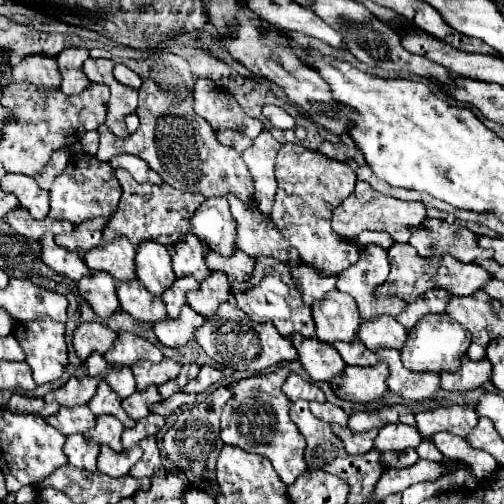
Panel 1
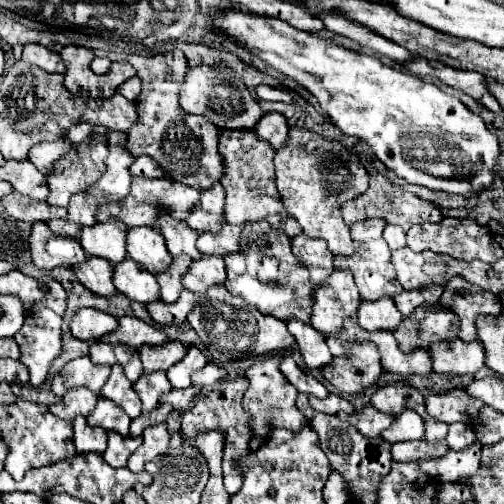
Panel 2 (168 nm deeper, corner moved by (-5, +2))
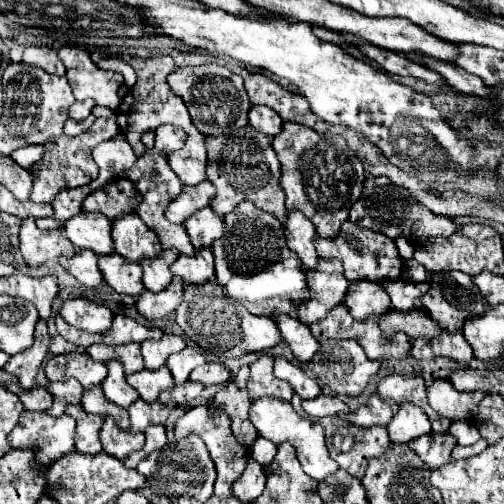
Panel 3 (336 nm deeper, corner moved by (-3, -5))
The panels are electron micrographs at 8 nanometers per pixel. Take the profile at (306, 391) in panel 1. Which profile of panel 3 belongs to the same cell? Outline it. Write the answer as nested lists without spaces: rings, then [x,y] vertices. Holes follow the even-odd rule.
[[[283,357],[275,361],[275,375],[287,381],[301,399],[315,399],[321,395],[321,387],[317,385],[317,381],[311,379],[299,365],[293,365]]]

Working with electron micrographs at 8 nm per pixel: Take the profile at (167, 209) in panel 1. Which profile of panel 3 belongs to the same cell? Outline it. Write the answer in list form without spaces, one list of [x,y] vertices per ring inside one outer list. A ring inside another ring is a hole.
[[[129,179],[115,181],[111,187],[99,189],[91,193],[83,201],[83,211],[85,213],[101,213],[109,217],[111,221],[125,217],[125,215],[135,215],[137,205],[143,201],[143,197],[137,193],[135,185]]]

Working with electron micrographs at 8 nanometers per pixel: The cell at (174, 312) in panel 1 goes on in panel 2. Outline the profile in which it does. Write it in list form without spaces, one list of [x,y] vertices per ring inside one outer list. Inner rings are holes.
[[[175,256],[173,262],[169,264],[169,268],[165,272],[157,274],[157,282],[161,286],[161,300],[165,300],[165,302],[177,300],[177,296],[183,288],[181,286],[181,276],[189,268],[189,264],[191,264],[189,256]]]

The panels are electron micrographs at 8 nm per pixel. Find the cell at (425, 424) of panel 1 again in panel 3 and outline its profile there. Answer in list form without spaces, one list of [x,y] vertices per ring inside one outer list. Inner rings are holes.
[[[435,381],[427,389],[429,405],[441,415],[451,421],[469,419],[477,413],[479,401],[483,395],[479,393],[459,393],[455,387],[451,387],[449,381]]]

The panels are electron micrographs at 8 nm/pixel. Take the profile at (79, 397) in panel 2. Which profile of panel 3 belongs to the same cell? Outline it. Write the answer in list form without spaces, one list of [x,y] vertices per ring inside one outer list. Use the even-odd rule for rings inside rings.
[[[69,379],[63,383],[49,383],[47,389],[53,395],[53,405],[51,409],[47,409],[47,415],[51,417],[61,417],[67,405],[77,405],[81,403],[81,397],[83,397],[83,387],[79,387],[75,379]]]

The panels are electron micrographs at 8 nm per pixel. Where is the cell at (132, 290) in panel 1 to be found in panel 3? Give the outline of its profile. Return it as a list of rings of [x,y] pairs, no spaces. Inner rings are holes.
[[[113,253],[113,255],[99,257],[99,267],[103,271],[107,285],[111,285],[117,293],[137,297],[145,291],[139,263],[127,263],[127,259]]]

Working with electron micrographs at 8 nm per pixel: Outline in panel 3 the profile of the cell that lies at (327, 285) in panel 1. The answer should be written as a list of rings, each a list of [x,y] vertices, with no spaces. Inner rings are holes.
[[[289,211],[287,223],[285,223],[287,247],[299,255],[299,259],[303,261],[307,269],[317,267],[319,263],[319,257],[313,245],[315,237],[317,237],[315,225],[311,225],[309,219],[301,211]]]

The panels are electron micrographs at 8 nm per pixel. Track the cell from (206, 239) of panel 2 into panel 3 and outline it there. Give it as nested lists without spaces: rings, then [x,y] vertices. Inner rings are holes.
[[[205,207],[195,215],[191,215],[191,219],[187,219],[185,229],[191,237],[193,247],[203,249],[203,247],[211,247],[213,241],[221,239],[227,231],[227,225],[219,215],[215,215],[215,211],[211,211],[211,207]]]

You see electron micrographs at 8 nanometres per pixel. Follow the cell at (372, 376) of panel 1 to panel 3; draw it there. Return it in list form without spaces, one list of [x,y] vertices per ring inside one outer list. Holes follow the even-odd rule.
[[[327,341],[315,353],[315,361],[311,361],[311,371],[317,375],[319,383],[325,389],[337,395],[357,397],[367,387],[369,379],[379,373],[379,363],[367,359],[363,347],[359,347],[359,343],[355,341]]]

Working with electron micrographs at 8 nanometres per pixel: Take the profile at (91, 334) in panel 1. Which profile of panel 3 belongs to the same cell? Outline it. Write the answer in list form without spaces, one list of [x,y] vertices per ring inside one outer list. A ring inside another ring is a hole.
[[[71,299],[63,303],[61,317],[67,325],[87,331],[87,333],[103,333],[111,327],[113,313],[101,305],[87,299]]]

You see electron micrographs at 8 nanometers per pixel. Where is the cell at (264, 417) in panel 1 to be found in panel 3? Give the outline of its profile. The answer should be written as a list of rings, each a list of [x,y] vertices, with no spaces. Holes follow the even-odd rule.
[[[263,355],[251,365],[251,377],[247,381],[247,391],[251,401],[257,401],[263,395],[269,395],[281,401],[291,401],[293,389],[289,383],[273,375],[273,361],[275,361],[273,355]]]

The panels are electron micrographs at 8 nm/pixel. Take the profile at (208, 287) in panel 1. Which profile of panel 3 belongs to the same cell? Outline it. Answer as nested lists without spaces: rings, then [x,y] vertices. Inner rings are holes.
[[[197,251],[193,257],[179,255],[179,259],[171,265],[173,275],[181,277],[185,285],[201,285],[207,281],[215,281],[213,269],[213,251]]]

